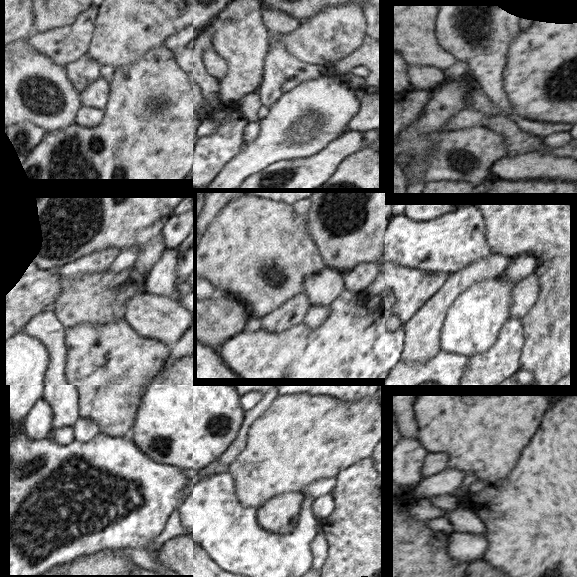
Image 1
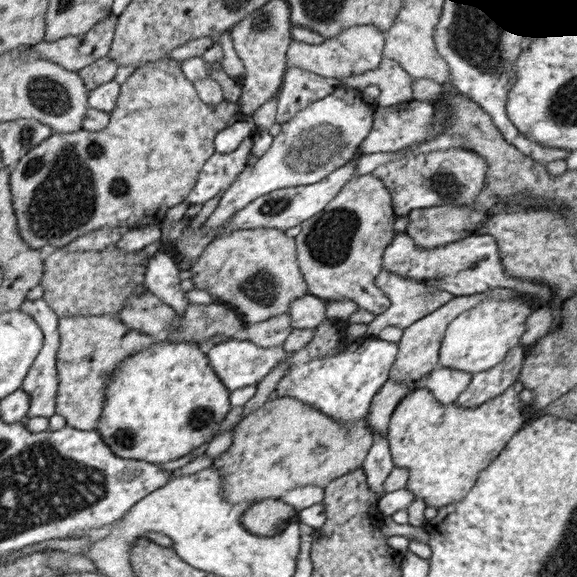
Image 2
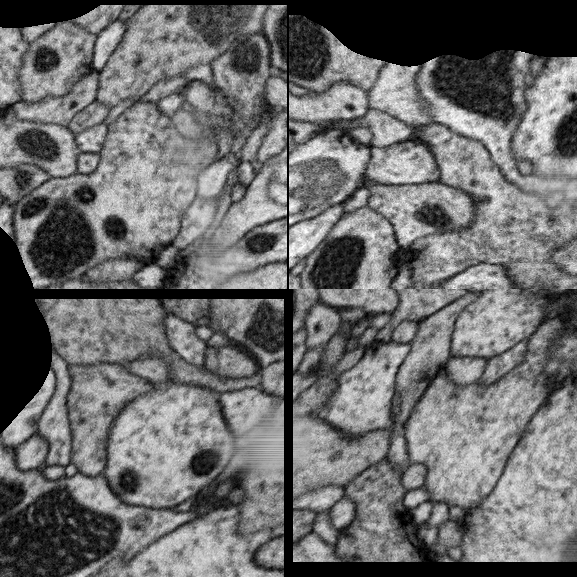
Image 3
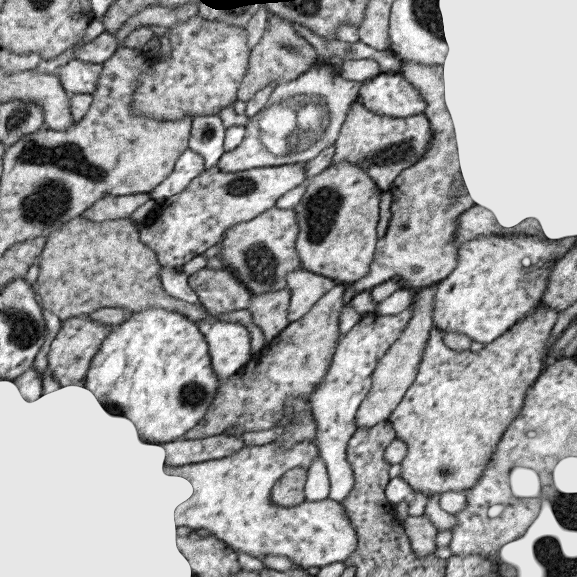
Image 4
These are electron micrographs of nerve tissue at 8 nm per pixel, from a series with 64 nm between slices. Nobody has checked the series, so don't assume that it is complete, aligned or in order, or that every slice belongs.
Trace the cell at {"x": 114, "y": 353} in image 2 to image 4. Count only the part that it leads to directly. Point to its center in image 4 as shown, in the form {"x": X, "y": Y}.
{"x": 78, "y": 340}

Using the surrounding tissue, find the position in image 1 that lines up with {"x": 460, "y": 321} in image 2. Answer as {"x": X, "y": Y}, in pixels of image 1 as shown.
{"x": 459, "y": 301}

